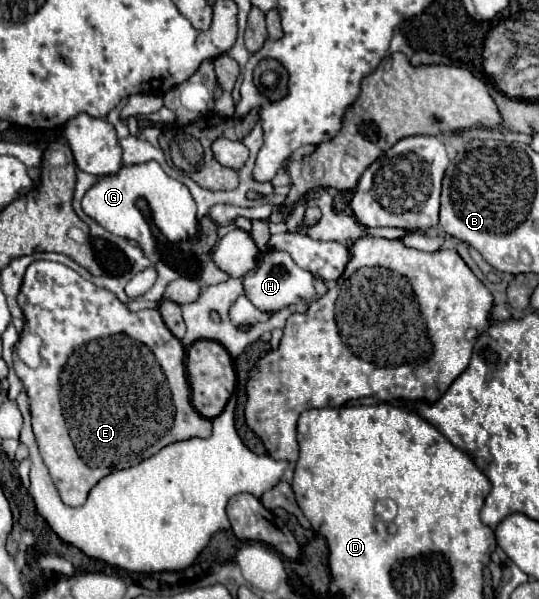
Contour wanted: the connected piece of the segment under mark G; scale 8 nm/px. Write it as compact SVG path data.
M157 161L121 167L121 171L117 175L99 177L99 181L83 197L83 211L91 219L95 219L101 227L105 227L109 233L137 241L139 247L145 251L145 255L151 257L157 253L157 243L155 243L149 223L145 221L145 217L141 215L141 211L135 205L135 201L139 197L143 197L149 203L149 207L153 211L153 223L159 227L159 231L167 239L185 241L185 239L191 239L197 235L197 231L199 231L197 207L193 203L189 189L183 183L179 183L177 179L169 177Z

